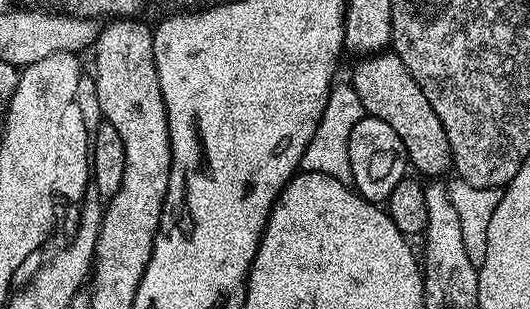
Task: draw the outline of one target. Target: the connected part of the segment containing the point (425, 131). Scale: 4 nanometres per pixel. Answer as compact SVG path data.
M379 52L363 57L359 62L362 63L354 70L352 85L356 88L356 96L360 96L363 111L369 117L384 120L384 124L388 124L388 128L392 128L392 132L396 132L396 136L400 136L400 140L406 149L409 165L413 169L415 166L419 170L419 172L417 171L419 175L442 176L438 174L444 173L445 170L449 171L452 163L448 132L444 132L444 124L440 124L440 116L436 116L432 104L428 104L428 96L424 96L424 92L420 92L420 84L416 84L412 72L408 72L408 68L404 68L404 60L400 60L397 54L393 52Z

